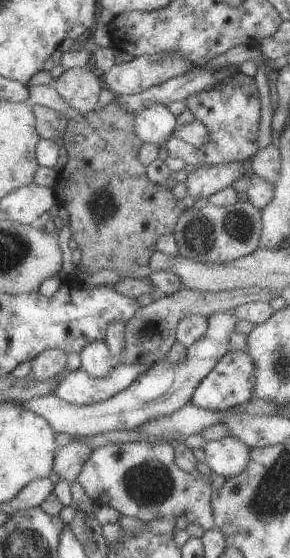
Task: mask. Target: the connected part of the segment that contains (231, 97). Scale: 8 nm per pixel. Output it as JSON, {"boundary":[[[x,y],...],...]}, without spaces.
{"boundary":[[[239,70],[228,82],[216,85],[210,89],[188,96],[184,101],[188,110],[195,114],[196,122],[203,122],[208,129],[208,142],[202,146],[194,146],[170,137],[166,148],[170,157],[182,158],[189,169],[230,162],[244,162],[252,158],[258,151],[258,136],[261,118],[260,96],[254,77],[244,75]]]}

